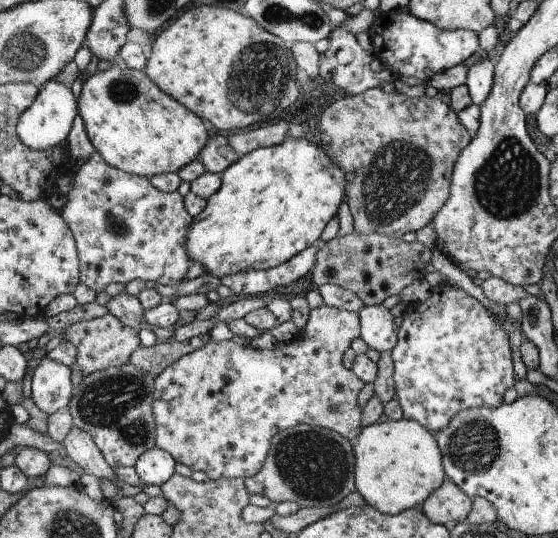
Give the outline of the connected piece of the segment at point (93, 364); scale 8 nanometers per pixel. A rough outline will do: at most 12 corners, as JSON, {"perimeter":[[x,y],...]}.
{"perimeter":[[109,313],[70,325],[83,376],[126,364],[137,329]]}

